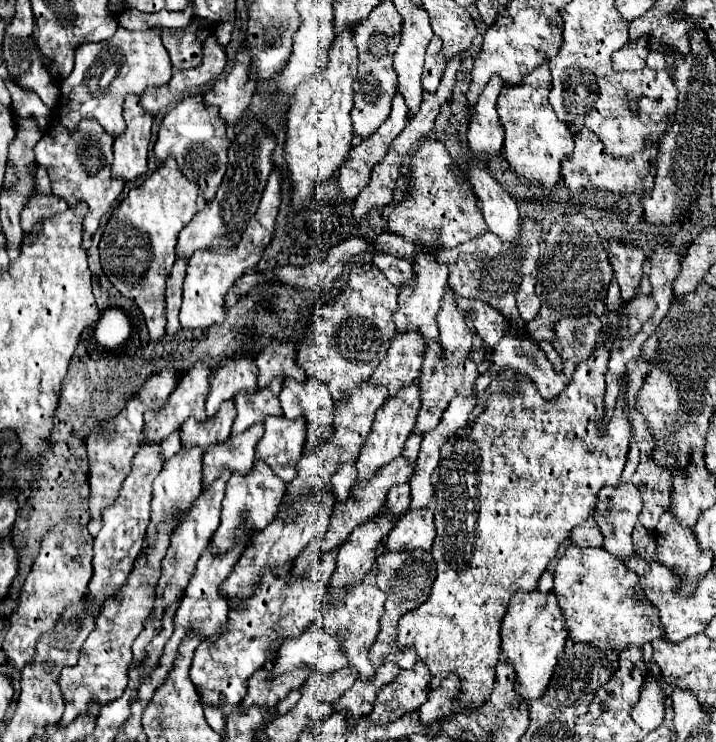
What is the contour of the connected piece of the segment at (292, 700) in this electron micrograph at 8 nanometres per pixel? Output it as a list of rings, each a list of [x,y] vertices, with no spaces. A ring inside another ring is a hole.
[[[293,689],[293,691],[291,691],[291,693],[289,693],[281,703],[279,703],[277,713],[279,713],[279,715],[285,715],[285,713],[287,713],[287,711],[289,711],[289,709],[299,701],[299,699],[301,699],[301,691],[299,691],[299,689]]]

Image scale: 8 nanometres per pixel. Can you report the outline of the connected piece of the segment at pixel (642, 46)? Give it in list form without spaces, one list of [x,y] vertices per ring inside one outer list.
[[[639,37],[637,41],[629,41],[623,49],[613,53],[613,69],[615,71],[637,71],[645,67],[645,57],[649,53],[647,37]]]

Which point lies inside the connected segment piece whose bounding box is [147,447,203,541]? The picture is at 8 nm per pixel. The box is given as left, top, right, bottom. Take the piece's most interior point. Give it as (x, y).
(179, 482)

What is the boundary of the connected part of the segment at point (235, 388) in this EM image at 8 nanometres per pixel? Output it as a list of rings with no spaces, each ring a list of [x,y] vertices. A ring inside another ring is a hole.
[[[227,357],[211,377],[211,391],[207,397],[207,417],[213,417],[219,405],[227,399],[233,399],[241,389],[249,393],[257,387],[257,365],[253,357],[233,359]]]

